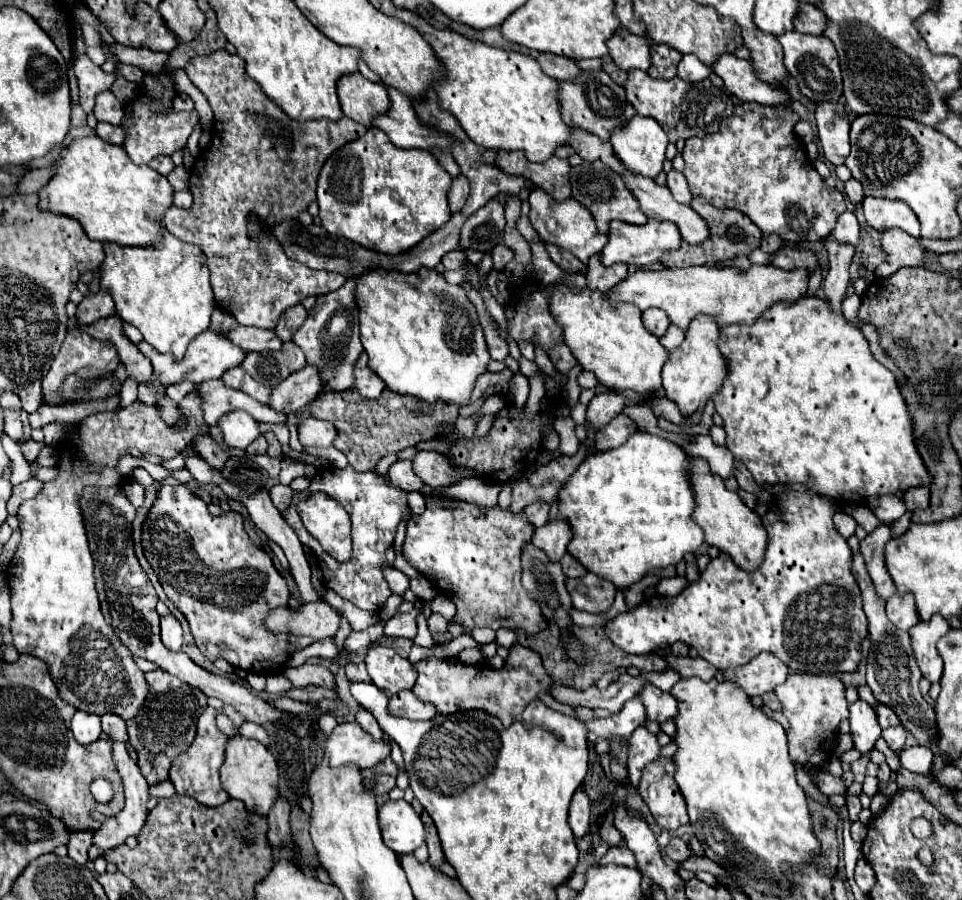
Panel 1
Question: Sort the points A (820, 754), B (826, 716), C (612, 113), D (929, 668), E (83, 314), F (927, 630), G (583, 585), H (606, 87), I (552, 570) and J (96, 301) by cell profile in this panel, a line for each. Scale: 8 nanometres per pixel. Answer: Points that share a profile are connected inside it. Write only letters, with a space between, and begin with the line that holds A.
A B
C H
D F
E J
G
I

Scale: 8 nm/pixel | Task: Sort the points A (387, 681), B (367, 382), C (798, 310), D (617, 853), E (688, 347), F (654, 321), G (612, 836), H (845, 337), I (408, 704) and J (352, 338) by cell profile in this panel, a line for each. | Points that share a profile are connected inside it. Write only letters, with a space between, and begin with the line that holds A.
A
B
C H
D
E
F
G
I
J

